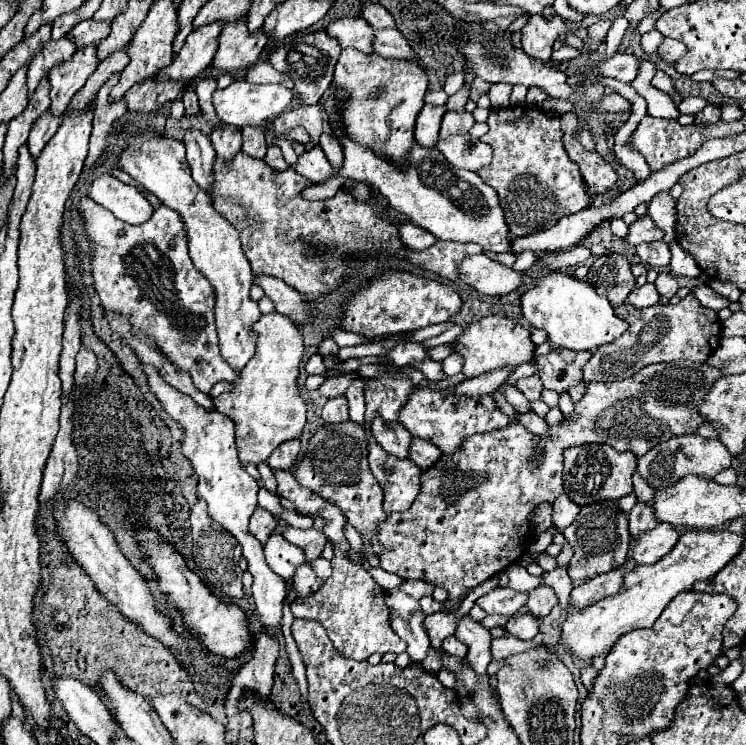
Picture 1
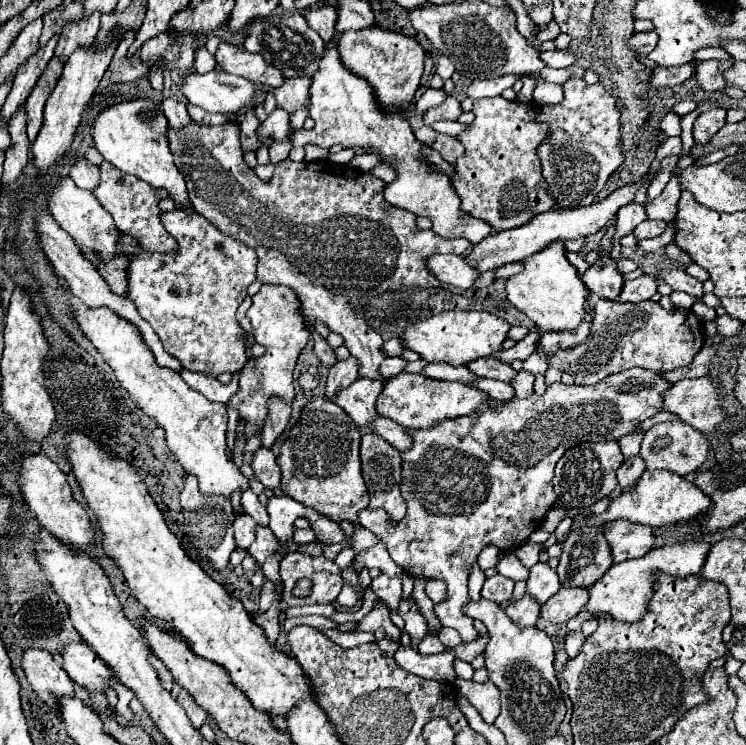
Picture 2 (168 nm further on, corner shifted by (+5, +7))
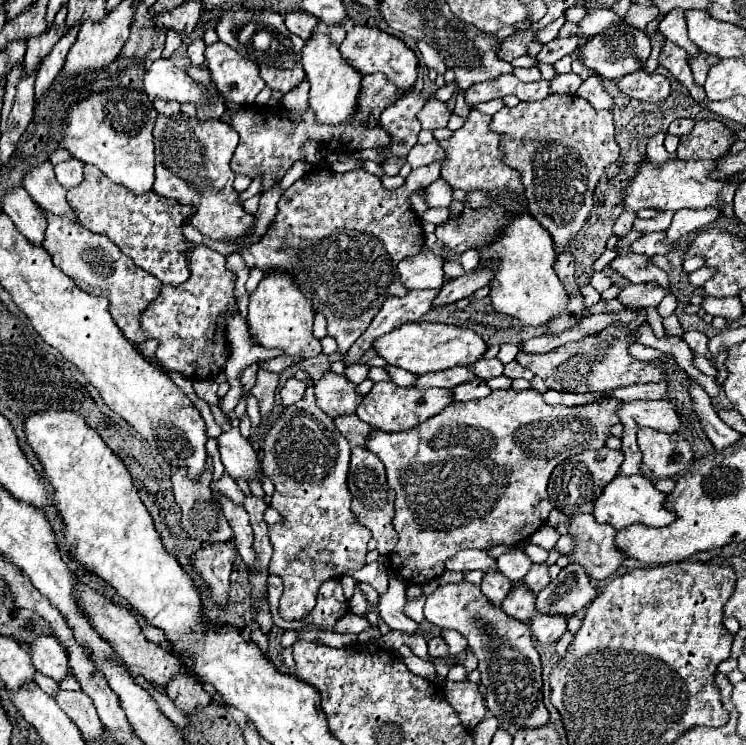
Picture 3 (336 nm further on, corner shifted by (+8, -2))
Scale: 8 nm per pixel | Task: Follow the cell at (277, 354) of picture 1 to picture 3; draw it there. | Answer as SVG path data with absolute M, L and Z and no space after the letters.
M265 274L257 290L249 296L249 334L269 348L281 348L285 356L309 358L321 352L321 342L311 334L313 330L313 308L307 298L299 292L299 286L287 274Z

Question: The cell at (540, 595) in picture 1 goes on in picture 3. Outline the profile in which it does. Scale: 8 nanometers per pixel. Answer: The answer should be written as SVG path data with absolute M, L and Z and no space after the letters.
M533 564L531 570L525 576L525 584L529 586L529 590L533 594L539 594L543 588L547 588L547 584L551 582L549 574L547 574L547 564Z

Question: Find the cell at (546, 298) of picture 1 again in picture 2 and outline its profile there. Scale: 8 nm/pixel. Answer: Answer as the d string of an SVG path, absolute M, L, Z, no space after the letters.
M562 241L546 245L542 251L530 255L522 261L524 269L506 281L508 301L522 313L526 313L536 327L542 331L566 331L576 329L584 317L584 303L588 289L578 277L578 271L566 259L566 249Z

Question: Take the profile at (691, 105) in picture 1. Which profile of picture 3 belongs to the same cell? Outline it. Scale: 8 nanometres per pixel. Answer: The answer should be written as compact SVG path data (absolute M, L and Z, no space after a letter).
M679 118L679 120L671 122L671 126L669 126L669 134L675 134L675 136L683 136L683 134L691 132L693 124L695 124L695 122L693 122L693 120L689 120L689 118Z

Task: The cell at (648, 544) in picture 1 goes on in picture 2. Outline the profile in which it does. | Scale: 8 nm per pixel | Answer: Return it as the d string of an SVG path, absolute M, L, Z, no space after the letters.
M616 519L602 525L602 533L612 549L612 563L622 563L646 555L654 545L652 527Z

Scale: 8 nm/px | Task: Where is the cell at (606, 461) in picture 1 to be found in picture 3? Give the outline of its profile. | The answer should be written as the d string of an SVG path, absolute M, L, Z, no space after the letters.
M603 446L601 450L583 450L563 460L553 470L549 480L549 498L553 508L561 510L569 518L579 512L591 514L595 508L595 500L601 496L603 488L619 474L621 462L623 462L623 454L619 450L609 450L607 446Z

